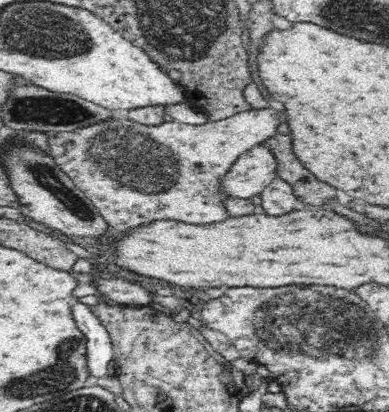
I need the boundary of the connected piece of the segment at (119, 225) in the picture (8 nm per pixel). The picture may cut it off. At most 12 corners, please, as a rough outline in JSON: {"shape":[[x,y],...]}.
{"shape":[[116,112],[50,155],[123,232],[229,217],[221,177],[277,132]]}

